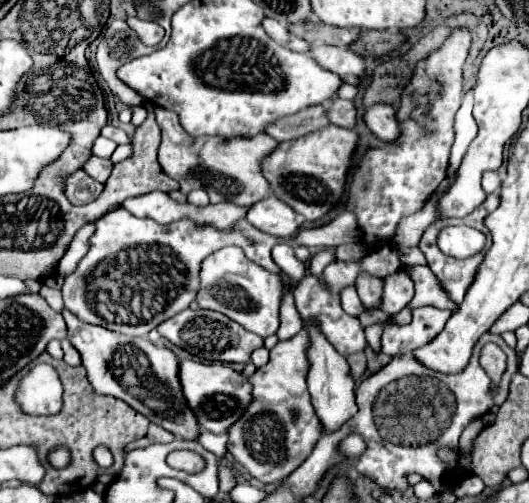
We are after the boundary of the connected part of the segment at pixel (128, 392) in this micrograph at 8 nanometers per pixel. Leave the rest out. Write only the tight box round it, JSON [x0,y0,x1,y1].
[61,309,201,441]

